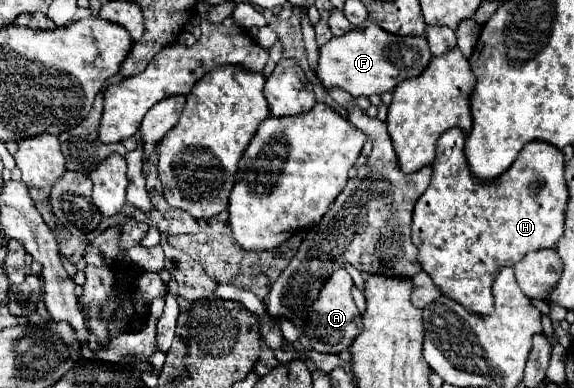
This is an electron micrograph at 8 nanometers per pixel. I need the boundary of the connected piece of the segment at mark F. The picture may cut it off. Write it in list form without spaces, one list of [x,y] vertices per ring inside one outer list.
[[[369,24],[365,30],[353,30],[353,32],[347,32],[345,36],[331,38],[319,50],[317,80],[325,88],[339,86],[355,98],[373,96],[373,94],[391,92],[403,78],[409,80],[423,74],[423,70],[429,66],[431,60],[433,60],[433,54],[429,50],[425,36],[397,38],[387,34],[385,30],[379,30],[379,26]]]

